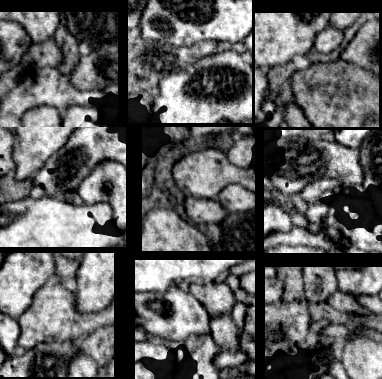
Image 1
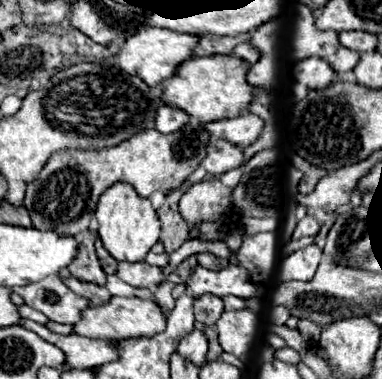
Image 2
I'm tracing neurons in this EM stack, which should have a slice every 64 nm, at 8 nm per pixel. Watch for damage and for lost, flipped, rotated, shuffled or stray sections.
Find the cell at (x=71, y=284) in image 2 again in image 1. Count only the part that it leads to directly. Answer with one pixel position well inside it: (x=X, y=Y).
(x=223, y=331)

